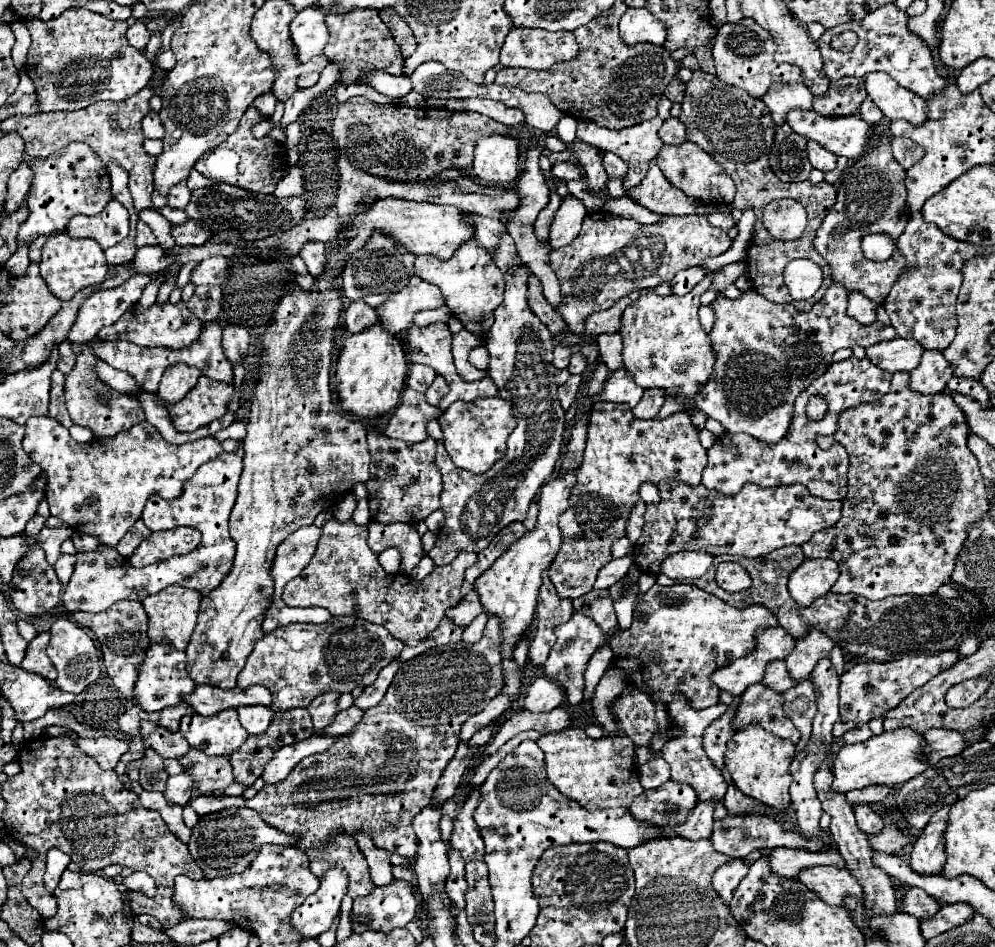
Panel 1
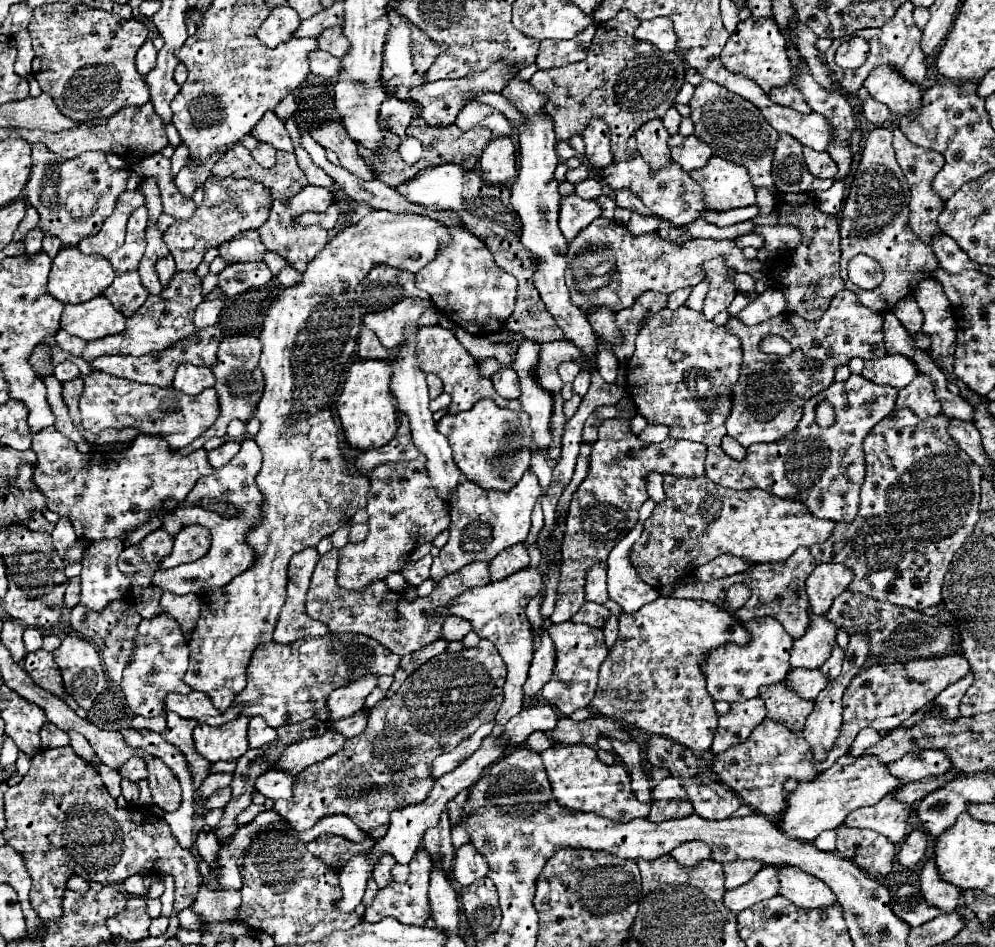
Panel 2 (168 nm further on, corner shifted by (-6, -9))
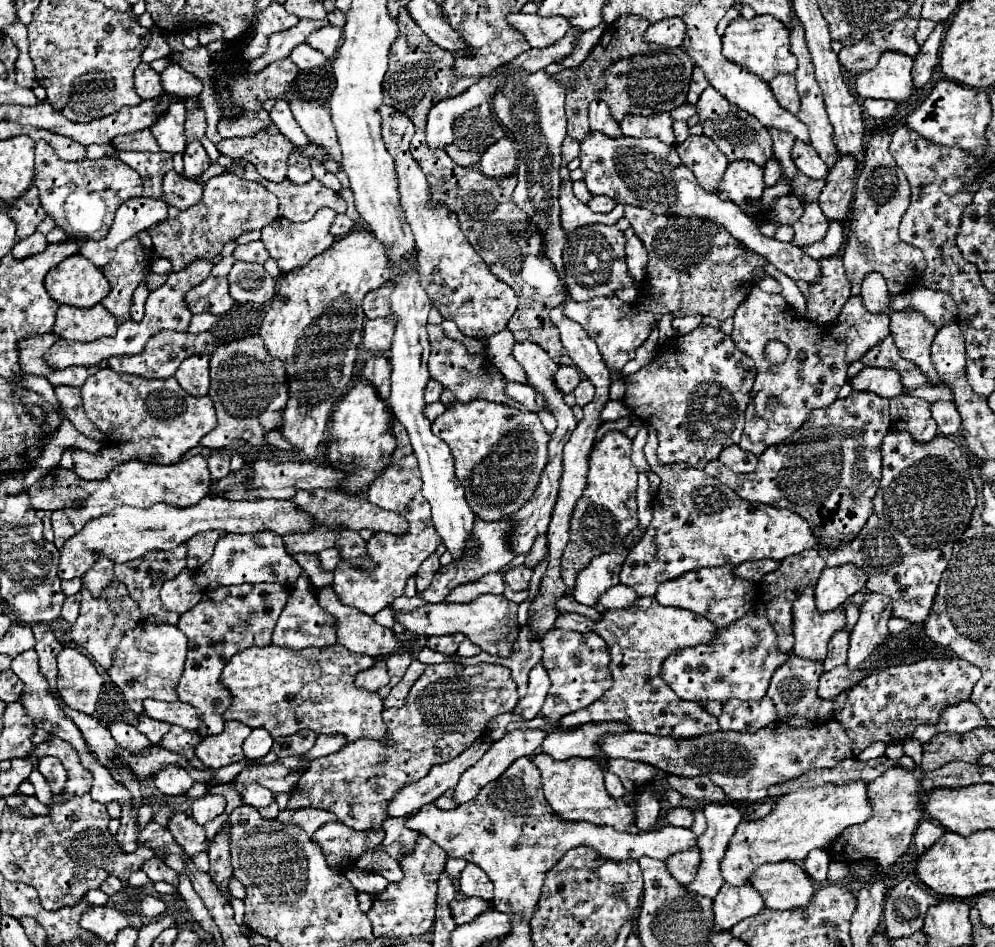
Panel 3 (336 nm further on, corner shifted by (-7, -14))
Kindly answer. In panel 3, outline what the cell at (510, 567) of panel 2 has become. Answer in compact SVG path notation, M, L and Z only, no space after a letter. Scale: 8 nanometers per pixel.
M520 565L520 567L508 569L504 575L504 581L508 583L508 587L512 591L524 591L524 589L528 589L530 577L532 577L532 569L526 565Z

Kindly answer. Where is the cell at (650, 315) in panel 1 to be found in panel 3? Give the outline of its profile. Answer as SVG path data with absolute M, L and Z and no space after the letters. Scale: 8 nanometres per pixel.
M700 323L694 331L664 343L650 363L624 379L626 405L640 421L658 431L660 463L670 465L684 461L696 469L704 469L708 461L718 459L722 447L730 447L740 441L744 429L744 409L748 405L748 393L754 385L756 367L754 361L746 353L738 351L732 341L734 339L720 329Z

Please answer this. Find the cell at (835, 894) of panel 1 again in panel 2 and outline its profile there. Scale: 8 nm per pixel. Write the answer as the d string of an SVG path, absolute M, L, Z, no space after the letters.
M783 866L777 878L781 882L779 894L799 908L821 908L831 906L831 902L837 902L835 894L829 890L825 882L821 882L815 876L809 876L801 868Z

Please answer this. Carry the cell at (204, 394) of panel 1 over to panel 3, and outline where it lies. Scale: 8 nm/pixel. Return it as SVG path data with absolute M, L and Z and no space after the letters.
M98 369L82 387L82 401L88 419L108 437L108 447L96 455L74 453L74 471L82 479L104 479L110 469L124 461L144 459L160 465L176 463L182 453L196 447L200 439L216 427L212 399L188 395L174 377L150 381L138 375Z

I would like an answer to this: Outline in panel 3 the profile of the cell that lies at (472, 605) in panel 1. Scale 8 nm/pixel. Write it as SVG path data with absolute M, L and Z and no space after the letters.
M454 633L454 635L434 635L426 641L426 645L434 651L440 651L440 653L454 653L460 645L460 641L464 641L464 635L462 633Z

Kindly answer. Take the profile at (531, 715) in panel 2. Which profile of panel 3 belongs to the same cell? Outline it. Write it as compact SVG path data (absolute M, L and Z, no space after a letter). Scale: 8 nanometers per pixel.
M514 729L514 731L506 733L500 741L494 741L492 747L482 755L482 759L480 759L476 765L472 765L470 769L466 769L466 771L462 773L462 777L460 777L460 781L458 781L456 789L454 789L454 791L456 791L456 793L454 793L454 801L456 801L456 803L466 803L466 801L474 799L474 797L478 795L478 791L480 791L486 783L498 779L518 757L532 755L532 753L542 745L544 737L546 737L546 731L542 731L542 729Z

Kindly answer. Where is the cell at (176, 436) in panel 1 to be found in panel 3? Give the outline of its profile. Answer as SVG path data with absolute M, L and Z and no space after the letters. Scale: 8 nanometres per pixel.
M252 335L240 341L220 345L210 357L210 399L214 401L218 425L204 435L200 445L208 449L228 449L238 453L252 453L264 445L264 433L278 429L282 423L282 409L288 399L286 373L282 361L274 359L262 337Z

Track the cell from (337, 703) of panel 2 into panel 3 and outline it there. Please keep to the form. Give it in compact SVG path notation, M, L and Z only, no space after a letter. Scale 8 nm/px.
M376 661L376 665L372 669L366 669L366 671L356 675L354 685L362 687L362 689L366 689L370 693L376 693L378 689L386 687L388 681L390 681L390 677L388 677L388 671L386 671L386 663L384 661Z

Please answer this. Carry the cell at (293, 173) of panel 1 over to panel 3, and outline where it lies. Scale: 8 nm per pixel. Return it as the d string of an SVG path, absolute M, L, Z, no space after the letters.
M320 207L316 211L316 215L306 223L292 223L292 221L278 217L278 219L274 219L274 223L270 223L262 229L262 243L264 243L266 251L270 253L270 257L278 263L282 273L288 273L296 267L304 267L312 257L324 253L336 241L328 233L328 227L330 227L334 217L336 217L336 213L332 209L326 209L326 207Z

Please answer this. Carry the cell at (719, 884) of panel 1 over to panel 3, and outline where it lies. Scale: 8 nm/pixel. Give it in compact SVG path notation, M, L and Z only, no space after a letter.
M854 781L846 787L824 783L814 789L798 789L776 799L774 809L758 821L742 821L722 859L722 875L730 885L746 885L750 875L766 863L802 861L816 847L830 845L846 827L870 819L870 803L866 797L866 783Z

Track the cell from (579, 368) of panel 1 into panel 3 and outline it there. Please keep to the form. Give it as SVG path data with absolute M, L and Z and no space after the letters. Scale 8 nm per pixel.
M582 379L580 385L574 389L574 395L576 395L576 403L580 407L584 407L586 403L590 403L590 399L594 397L594 385L588 381L588 379Z

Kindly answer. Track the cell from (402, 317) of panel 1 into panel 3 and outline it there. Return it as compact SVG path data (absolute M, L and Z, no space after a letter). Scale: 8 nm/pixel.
M384 317L384 319L372 319L364 325L364 347L382 353L390 349L394 337L394 317Z

